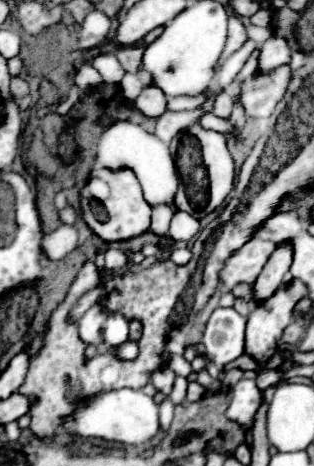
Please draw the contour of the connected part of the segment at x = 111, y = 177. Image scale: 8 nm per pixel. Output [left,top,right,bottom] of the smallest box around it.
[82,169,152,243]

